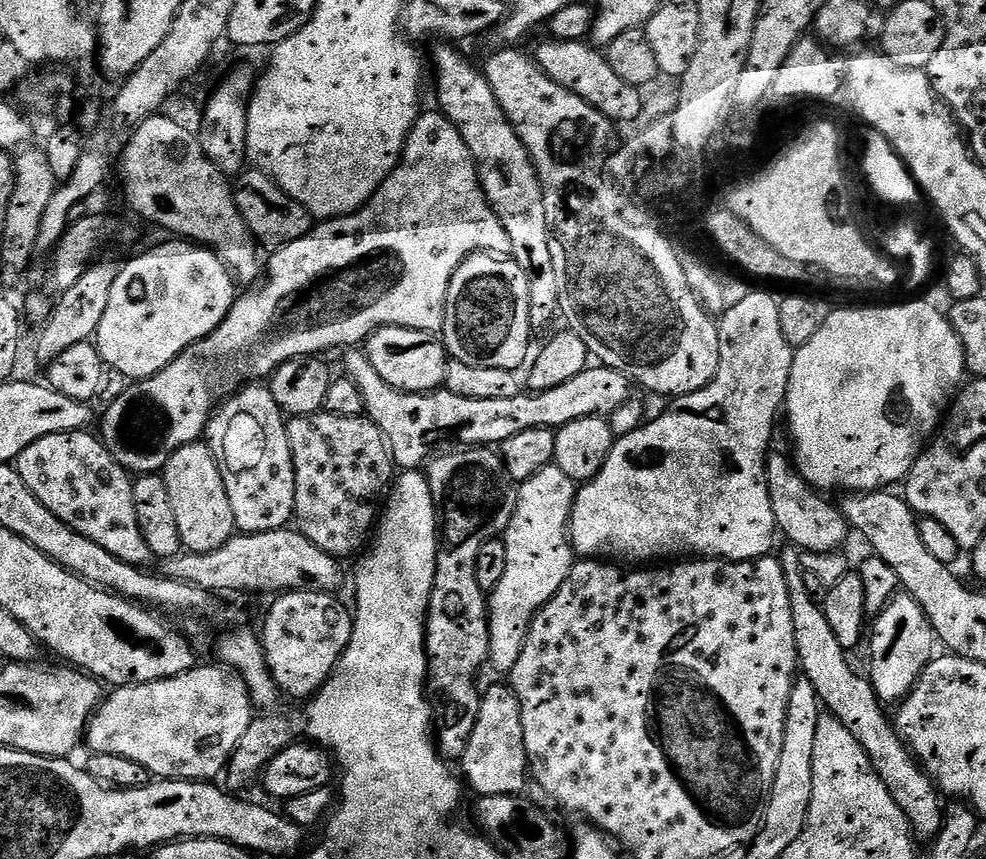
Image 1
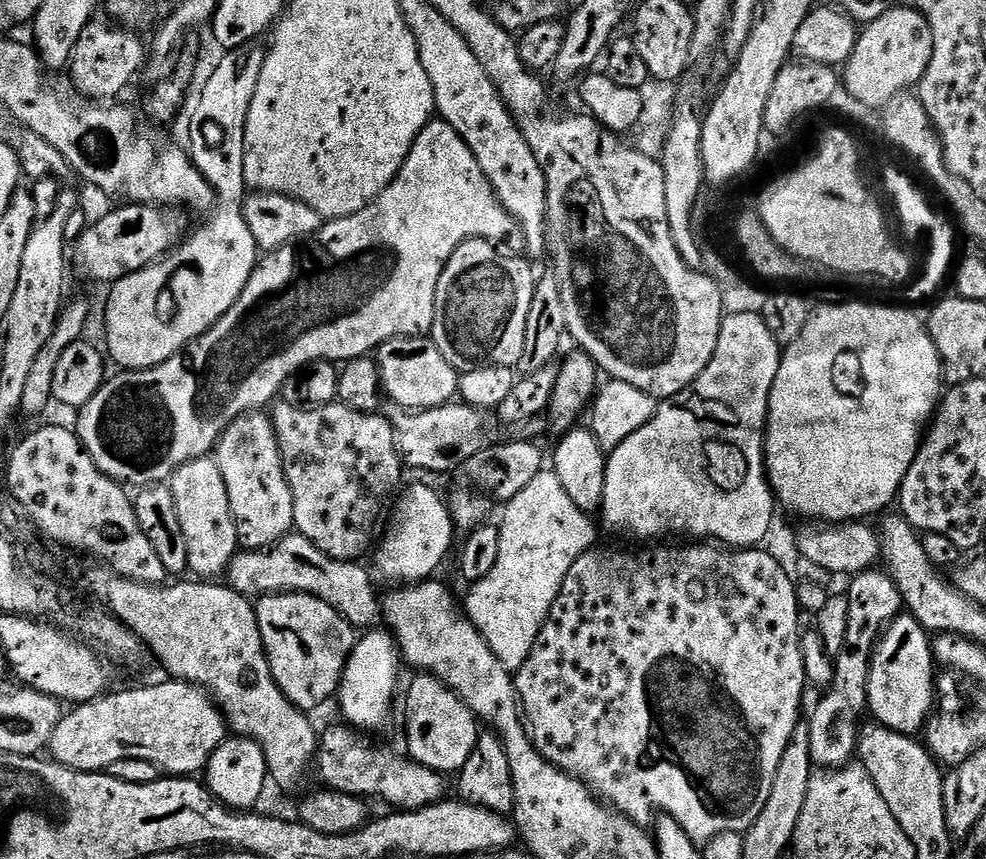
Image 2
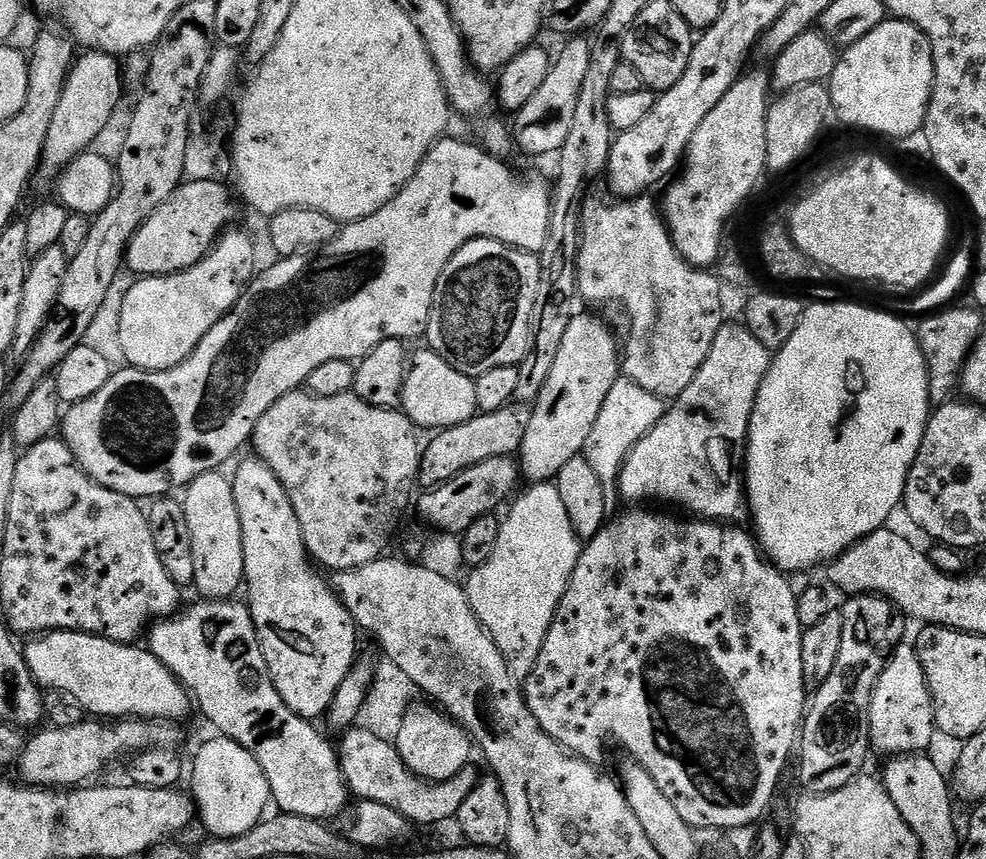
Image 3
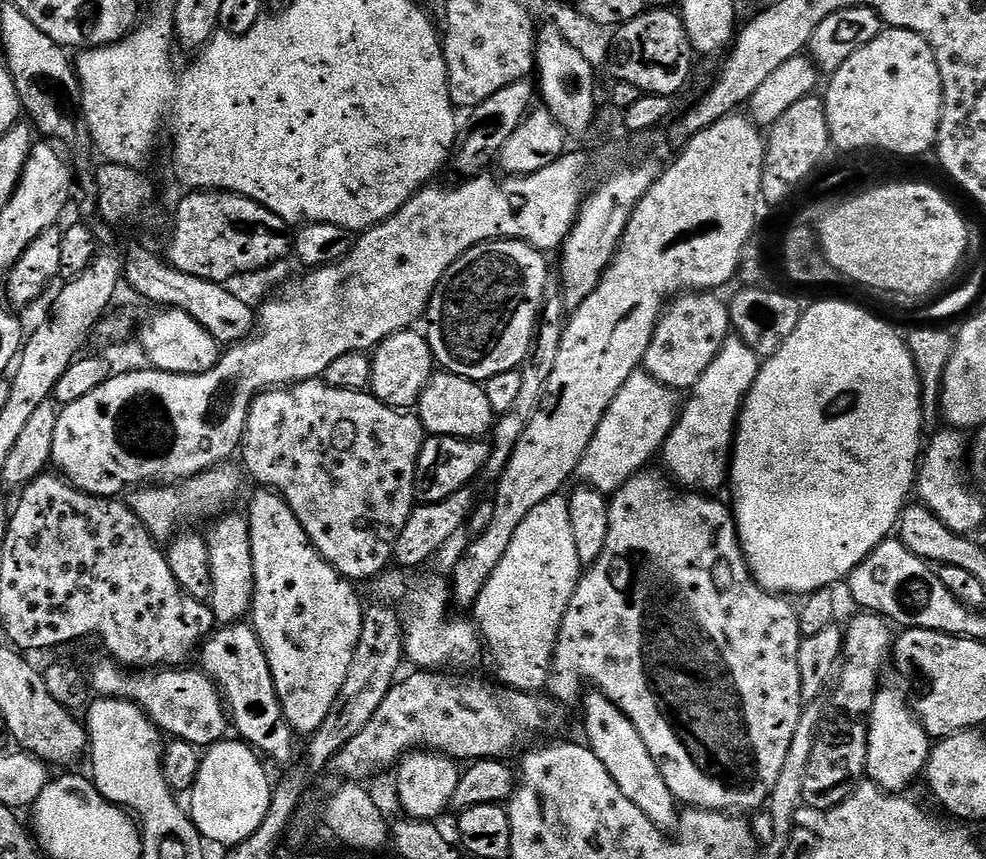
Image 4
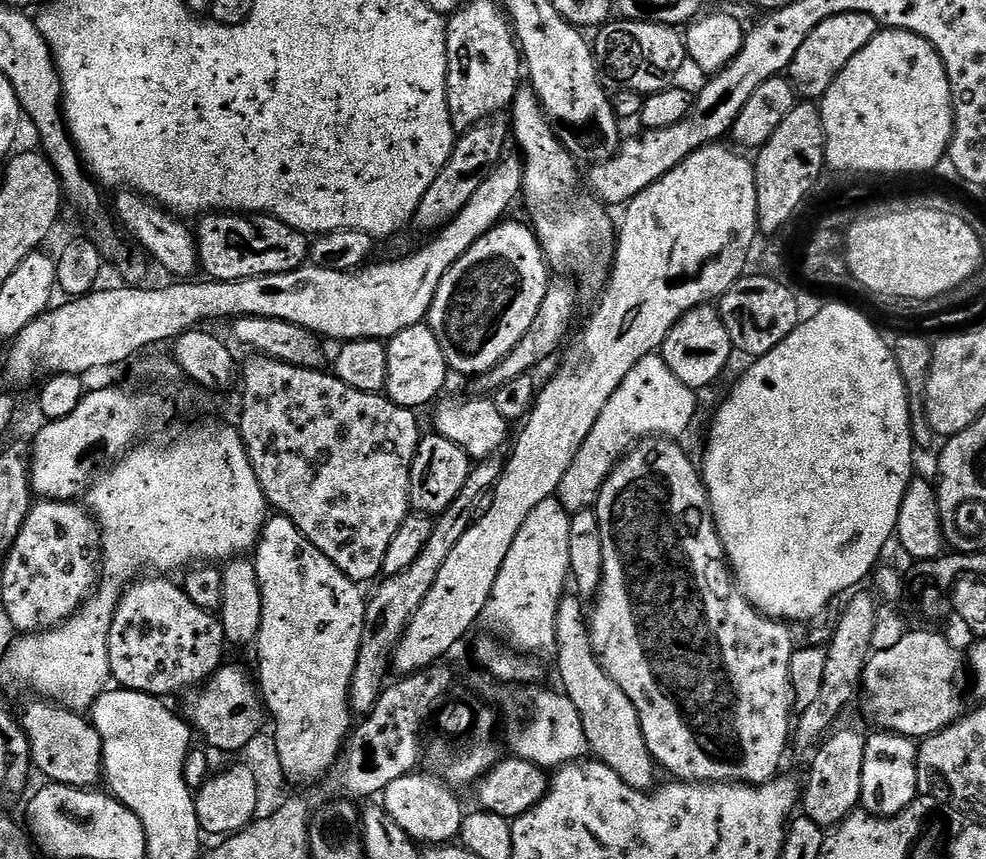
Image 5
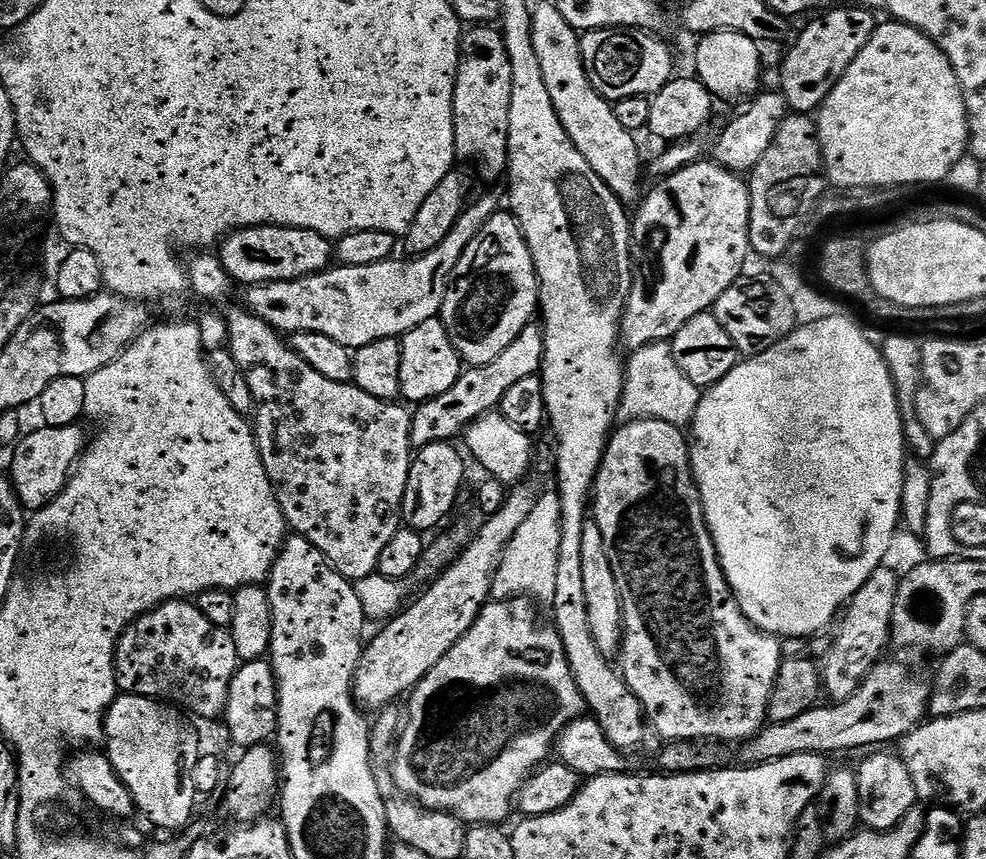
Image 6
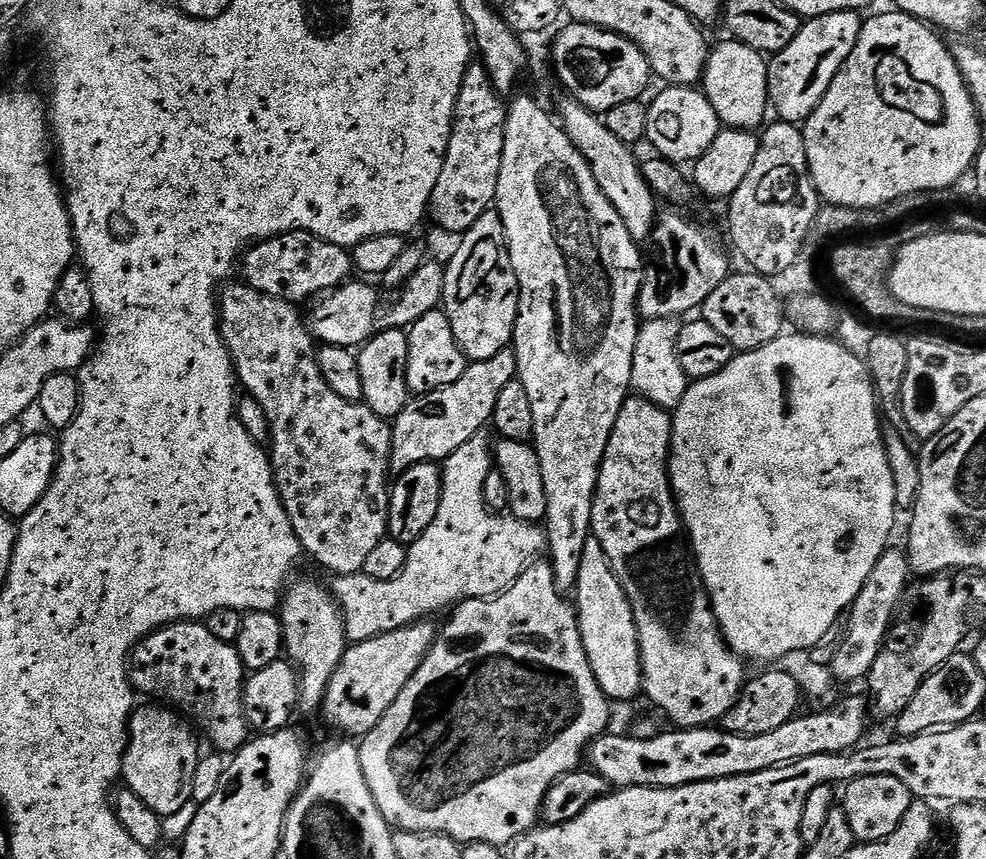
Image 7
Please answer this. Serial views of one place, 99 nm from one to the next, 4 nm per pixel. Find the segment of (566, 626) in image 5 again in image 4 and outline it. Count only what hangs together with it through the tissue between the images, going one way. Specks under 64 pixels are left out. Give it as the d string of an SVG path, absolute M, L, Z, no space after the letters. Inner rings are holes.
M592 690L583 697L584 704L584 736L587 747L606 766L606 771L614 782L618 782L618 790L646 814L659 828L665 830L675 829L678 823L678 801L673 796L670 786L666 786L666 778L656 765L656 759L646 750L646 742L642 742L642 734L634 730L634 722L614 706L612 700L607 700L598 690Z

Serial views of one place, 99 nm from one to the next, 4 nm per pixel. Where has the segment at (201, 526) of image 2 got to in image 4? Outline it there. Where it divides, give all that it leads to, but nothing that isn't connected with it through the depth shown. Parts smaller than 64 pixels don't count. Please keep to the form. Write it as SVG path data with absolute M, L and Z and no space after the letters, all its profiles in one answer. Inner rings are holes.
M243 515L224 516L206 532L206 539L212 575L212 593L209 594L206 603L212 609L217 625L243 621L252 611L254 594L254 562L248 521Z

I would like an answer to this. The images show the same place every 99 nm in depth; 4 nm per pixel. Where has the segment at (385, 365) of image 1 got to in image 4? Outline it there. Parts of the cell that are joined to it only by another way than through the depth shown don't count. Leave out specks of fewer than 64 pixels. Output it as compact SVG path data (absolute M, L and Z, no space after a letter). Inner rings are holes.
M443 370L433 375L426 390L420 395L418 415L425 433L434 436L456 436L459 440L487 437L494 427L494 413L486 398L483 383Z

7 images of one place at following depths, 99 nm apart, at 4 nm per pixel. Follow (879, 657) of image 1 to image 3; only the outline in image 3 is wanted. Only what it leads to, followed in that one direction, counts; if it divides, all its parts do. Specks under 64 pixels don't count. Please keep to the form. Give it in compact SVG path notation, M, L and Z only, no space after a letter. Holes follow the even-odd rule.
M901 642L874 686L868 715L871 751L881 752L884 758L924 754L929 751L928 747L935 736L938 736L936 712L932 709L932 695L922 670L922 662L911 643Z

